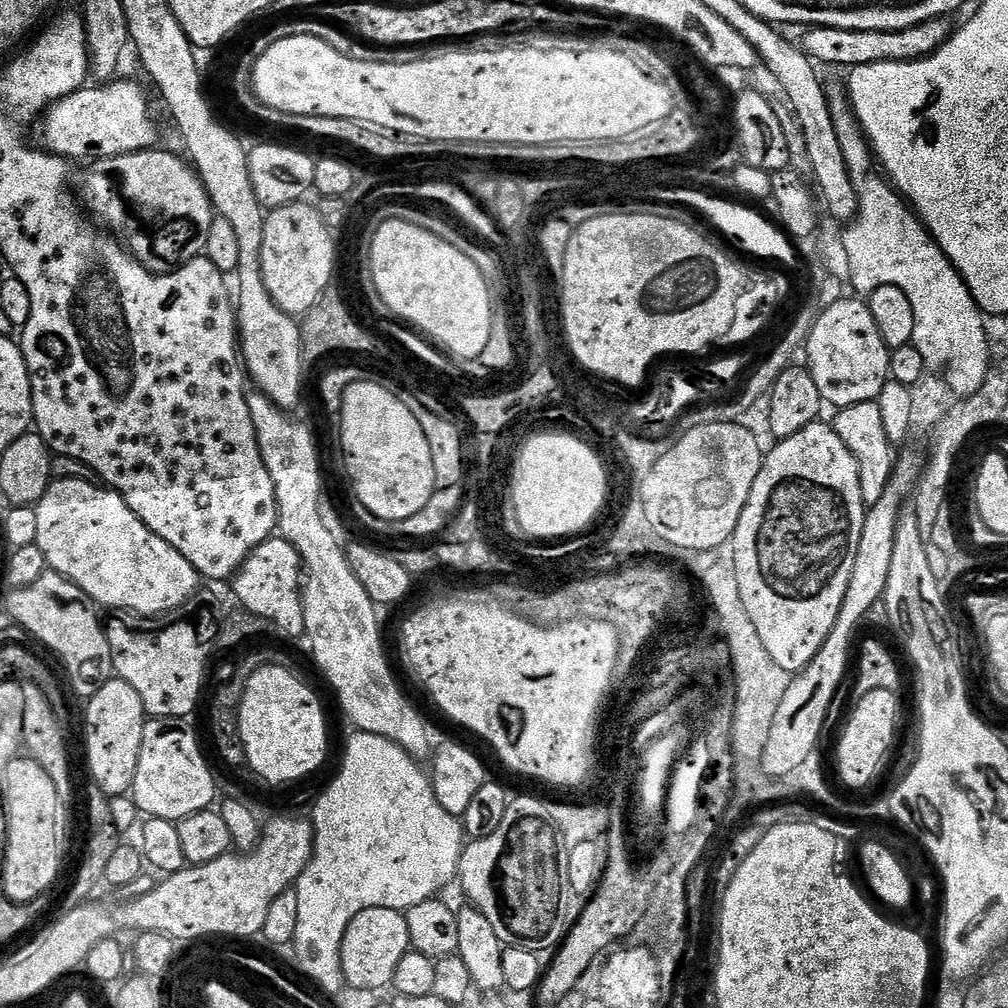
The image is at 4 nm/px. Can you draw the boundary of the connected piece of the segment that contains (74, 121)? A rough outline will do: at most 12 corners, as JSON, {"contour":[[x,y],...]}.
{"contour":[[132,80],[85,86],[43,113],[43,147],[69,162],[147,152]]}

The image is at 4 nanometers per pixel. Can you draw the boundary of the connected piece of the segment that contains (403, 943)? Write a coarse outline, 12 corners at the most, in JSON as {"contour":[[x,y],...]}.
{"contour":[[362,910],[346,926],[345,985],[391,985],[411,948],[404,912]]}

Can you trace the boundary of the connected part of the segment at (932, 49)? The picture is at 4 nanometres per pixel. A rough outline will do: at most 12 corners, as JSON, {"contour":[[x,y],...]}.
{"contour":[[953,25],[906,30],[807,29],[817,65],[920,60],[948,43]]}

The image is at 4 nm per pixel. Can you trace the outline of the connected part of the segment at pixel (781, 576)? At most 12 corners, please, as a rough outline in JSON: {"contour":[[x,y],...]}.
{"contour":[[831,423],[764,457],[732,535],[782,670],[830,637],[866,505]]}

